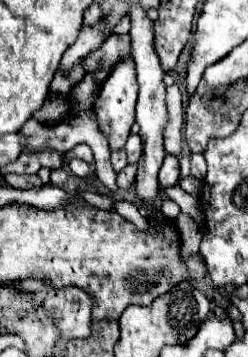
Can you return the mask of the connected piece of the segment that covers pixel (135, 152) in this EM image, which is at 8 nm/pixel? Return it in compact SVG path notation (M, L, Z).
M129 135L127 143L125 143L125 151L127 151L127 161L129 163L137 163L141 157L141 139L139 135Z

